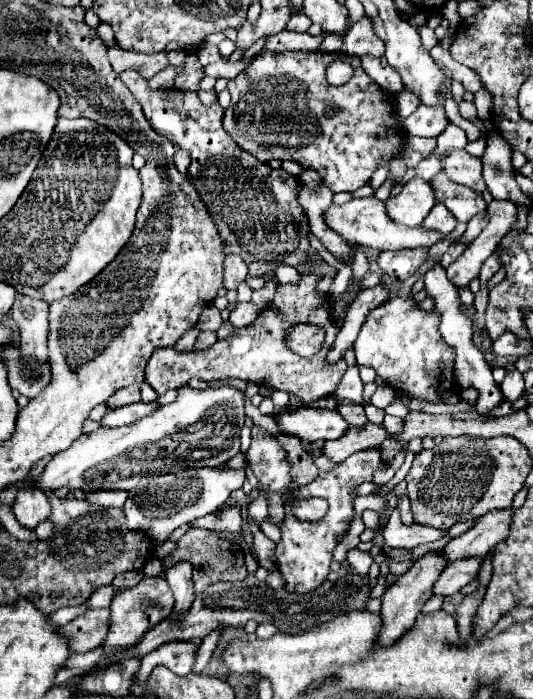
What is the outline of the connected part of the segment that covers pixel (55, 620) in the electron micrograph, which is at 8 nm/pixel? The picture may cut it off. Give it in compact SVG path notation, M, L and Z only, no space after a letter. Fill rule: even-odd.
M80 605L80 607L62 607L62 609L58 609L56 613L52 613L52 615L48 617L48 621L50 621L54 627L60 627L60 625L66 625L66 623L70 623L72 619L76 619L80 613L84 613L84 609L86 609L86 605Z

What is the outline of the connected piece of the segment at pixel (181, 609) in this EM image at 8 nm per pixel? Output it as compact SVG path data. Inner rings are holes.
M182 561L166 571L164 579L168 581L172 593L174 593L174 615L182 617L190 611L194 601L194 583L192 583L192 565Z

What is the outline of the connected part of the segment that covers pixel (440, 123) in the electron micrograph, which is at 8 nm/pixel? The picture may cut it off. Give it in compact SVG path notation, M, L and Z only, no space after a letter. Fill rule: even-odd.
M420 105L404 121L406 133L418 135L418 137L438 137L444 131L446 125L448 125L448 119L446 119L444 109L428 107L428 105Z

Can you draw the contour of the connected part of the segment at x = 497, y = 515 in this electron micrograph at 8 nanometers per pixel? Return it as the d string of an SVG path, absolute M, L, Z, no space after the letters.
M498 509L498 511L492 511L492 513L486 513L484 517L480 517L476 521L476 525L468 531L468 533L462 533L460 537L456 539L450 539L442 549L442 557L452 563L456 559L468 559L468 557L484 557L486 553L490 553L504 537L508 537L508 531L510 531L510 517L512 517L512 511L508 509Z

